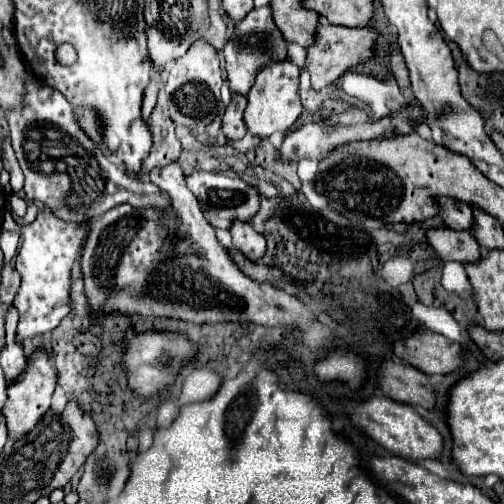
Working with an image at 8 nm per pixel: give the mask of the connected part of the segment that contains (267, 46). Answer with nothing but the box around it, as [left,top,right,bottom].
[222,5,286,95]

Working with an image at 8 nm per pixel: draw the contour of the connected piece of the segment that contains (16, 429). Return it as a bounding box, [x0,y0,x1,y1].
[2,351,56,437]

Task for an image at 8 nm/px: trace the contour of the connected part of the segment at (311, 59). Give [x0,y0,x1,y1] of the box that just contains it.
[306,25,380,91]

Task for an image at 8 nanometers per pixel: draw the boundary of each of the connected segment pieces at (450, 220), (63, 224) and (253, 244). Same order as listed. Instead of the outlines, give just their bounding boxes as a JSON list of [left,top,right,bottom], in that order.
[[438,201,472,229],[14,209,88,341],[230,221,266,261]]

